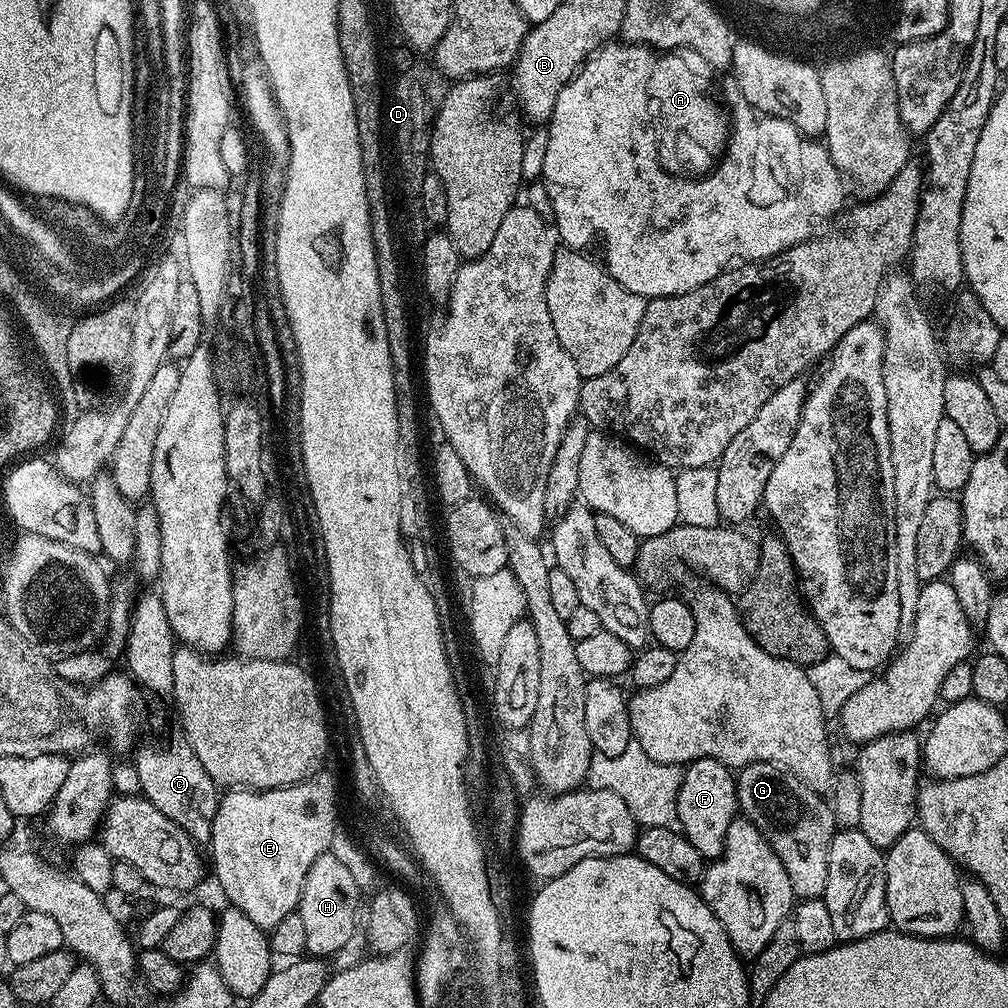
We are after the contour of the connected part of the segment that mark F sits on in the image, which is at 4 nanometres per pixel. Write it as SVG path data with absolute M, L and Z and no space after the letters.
M698 758L684 768L682 786L678 790L678 798L676 799L678 822L680 823L679 831L684 833L690 846L694 846L694 850L698 850L698 854L704 856L705 861L716 860L722 854L726 842L726 832L730 830L730 822L738 815L736 782L737 777L734 775L733 769L714 758Z

